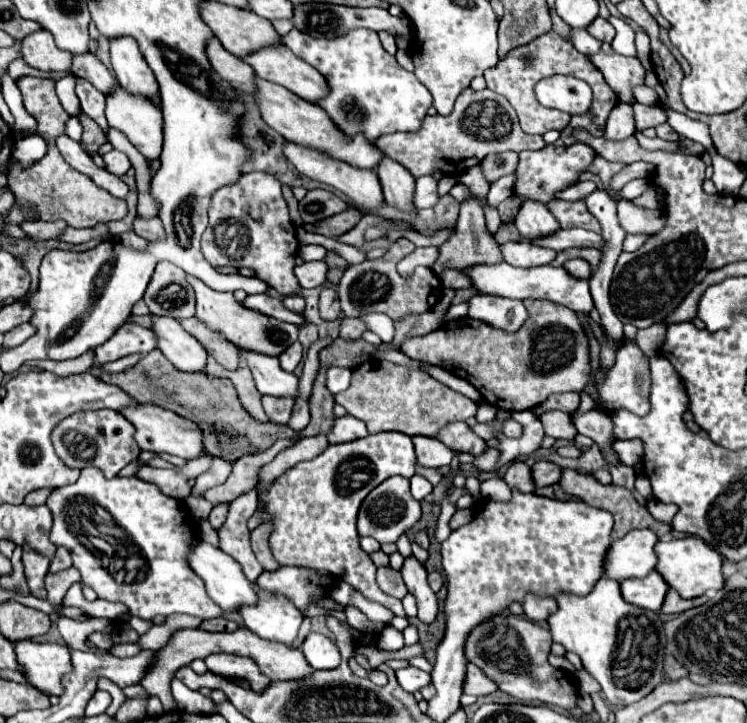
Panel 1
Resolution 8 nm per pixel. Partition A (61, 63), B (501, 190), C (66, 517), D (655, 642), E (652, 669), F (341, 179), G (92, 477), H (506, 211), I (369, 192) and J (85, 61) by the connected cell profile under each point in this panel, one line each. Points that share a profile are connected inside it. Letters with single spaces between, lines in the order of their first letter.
A
B
C G
D E
F I
H
J

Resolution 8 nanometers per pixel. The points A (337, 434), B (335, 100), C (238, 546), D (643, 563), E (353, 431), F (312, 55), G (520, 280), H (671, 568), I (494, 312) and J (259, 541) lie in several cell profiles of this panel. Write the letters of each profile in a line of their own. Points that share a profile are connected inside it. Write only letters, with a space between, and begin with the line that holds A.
A E
B F
C
D
G
H
I
J

